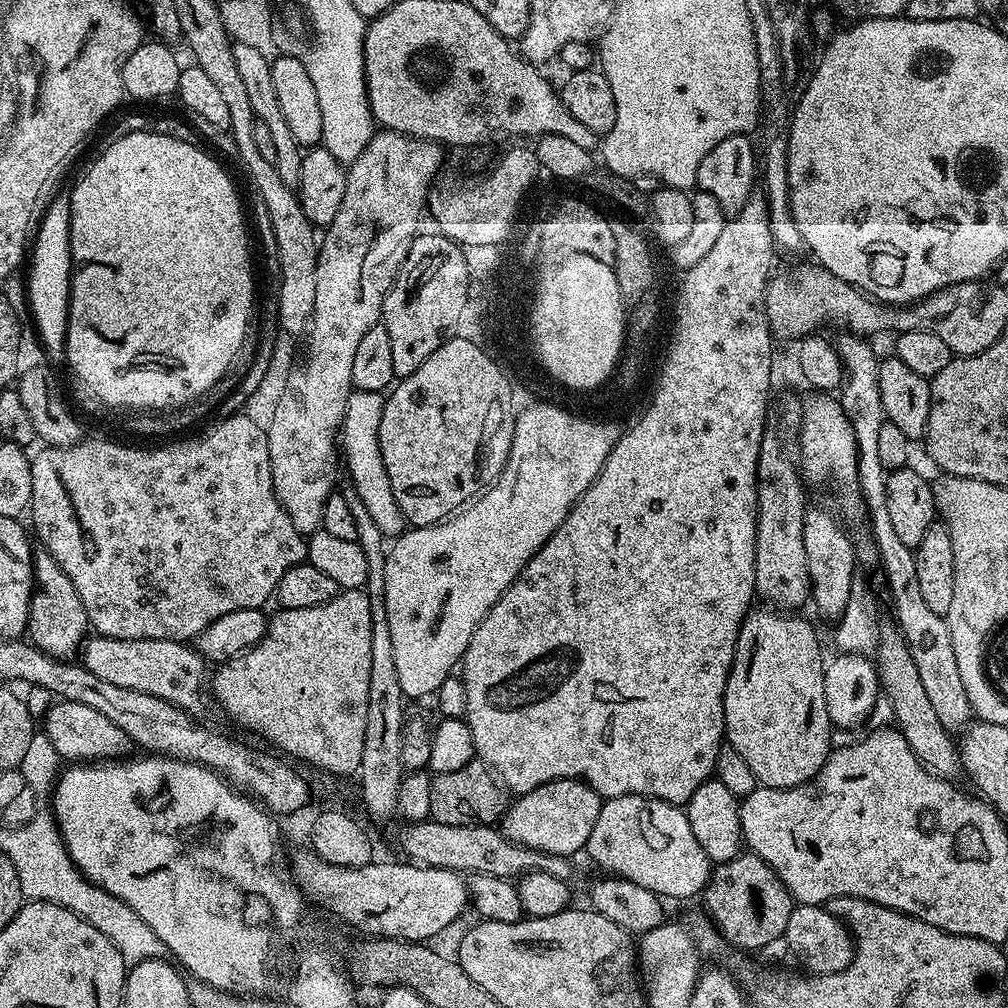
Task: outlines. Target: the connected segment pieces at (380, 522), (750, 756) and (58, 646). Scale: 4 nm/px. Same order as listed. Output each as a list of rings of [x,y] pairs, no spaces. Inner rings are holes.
[[[353,390],[346,402],[344,421],[340,423],[338,433],[342,454],[346,456],[350,472],[350,484],[357,490],[362,503],[378,530],[385,537],[395,538],[405,531],[406,521],[398,502],[394,502],[394,490],[390,490],[390,478],[386,474],[386,466],[382,462],[382,446],[378,438],[378,430],[382,426],[382,410],[386,396],[384,392],[374,390]]]
[[[749,611],[742,622],[734,662],[724,687],[724,734],[730,747],[746,758],[746,766],[754,770],[763,787],[796,788],[816,779],[834,748],[834,725],[827,713],[823,693],[826,656],[820,653],[820,640],[810,621],[799,620],[796,614],[756,611]]]
[[[40,550],[34,556],[34,591],[30,610],[28,611],[27,635],[47,656],[72,658],[81,651],[90,632],[88,615],[82,606],[82,598],[78,598],[78,590],[74,590],[74,582],[66,578],[66,574],[54,562],[49,552]],[[85,635],[85,636],[84,636]]]

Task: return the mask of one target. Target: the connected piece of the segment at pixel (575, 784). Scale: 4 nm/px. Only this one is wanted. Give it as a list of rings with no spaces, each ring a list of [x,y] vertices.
[[[577,779],[551,780],[513,800],[516,801],[507,805],[502,817],[504,835],[523,848],[565,858],[572,858],[579,848],[581,851],[587,845],[602,803],[602,797],[589,784]]]

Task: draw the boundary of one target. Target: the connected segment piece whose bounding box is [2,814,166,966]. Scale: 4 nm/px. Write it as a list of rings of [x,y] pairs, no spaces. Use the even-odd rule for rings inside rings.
[[[37,814],[23,827],[13,827],[10,834],[12,836],[5,838],[2,848],[14,862],[28,900],[45,900],[68,908],[83,920],[89,920],[98,931],[106,934],[106,938],[110,938],[112,945],[122,954],[125,965],[165,959],[162,938],[158,938],[158,934],[154,934],[154,930],[150,930],[150,926],[146,926],[146,922],[142,922],[142,918],[138,918],[126,902],[82,875],[68,853],[57,821],[51,815]]]

